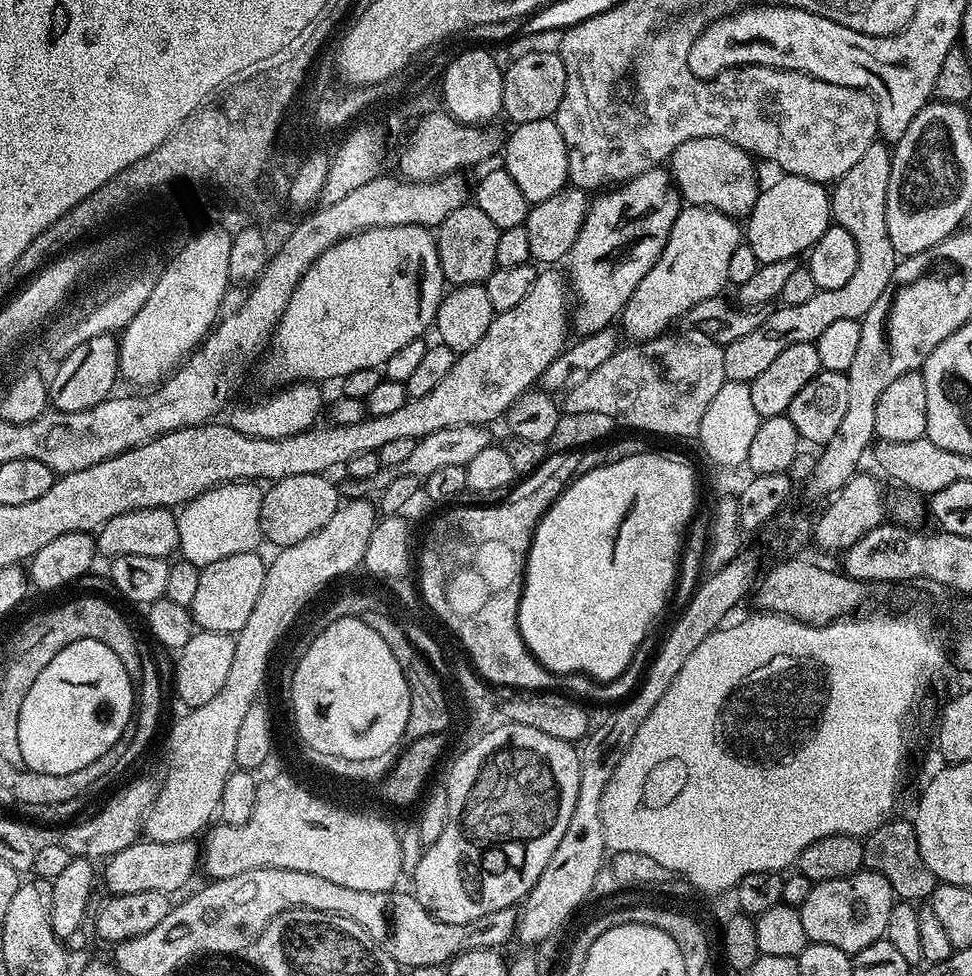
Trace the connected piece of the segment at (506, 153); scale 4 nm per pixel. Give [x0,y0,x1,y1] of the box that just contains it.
[502,119,569,205]

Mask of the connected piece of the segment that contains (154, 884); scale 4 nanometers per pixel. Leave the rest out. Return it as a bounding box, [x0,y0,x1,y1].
[104,838,202,896]

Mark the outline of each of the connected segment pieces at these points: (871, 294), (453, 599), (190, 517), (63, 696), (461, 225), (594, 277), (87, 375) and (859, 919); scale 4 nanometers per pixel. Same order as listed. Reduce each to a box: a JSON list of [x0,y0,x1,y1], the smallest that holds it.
[[722,142,898,383],[418,458,642,706],[176,482,263,569],[18,640,138,775],[435,202,501,285],[566,167,682,334],[50,334,120,412],[799,870,893,954]]

